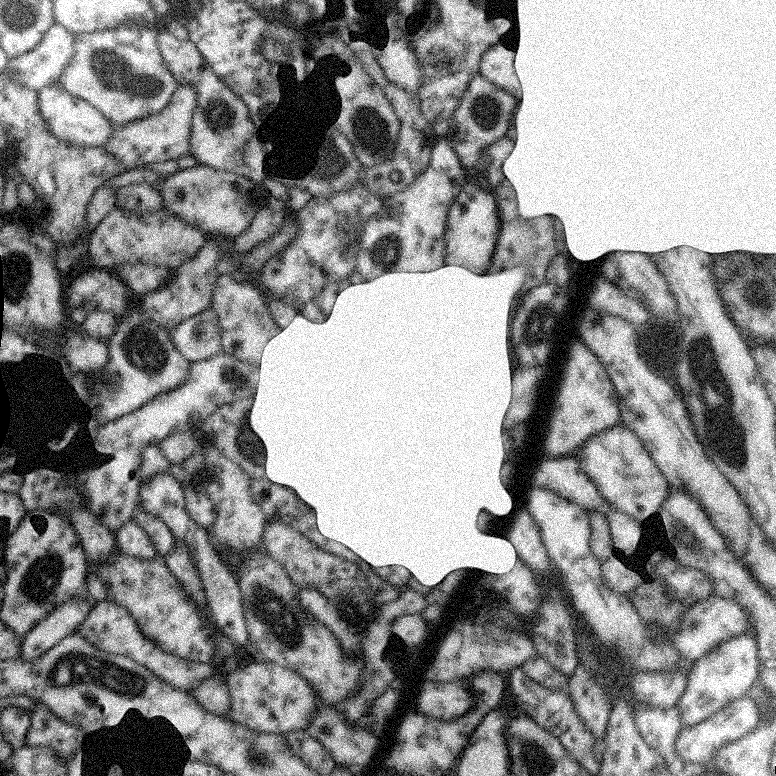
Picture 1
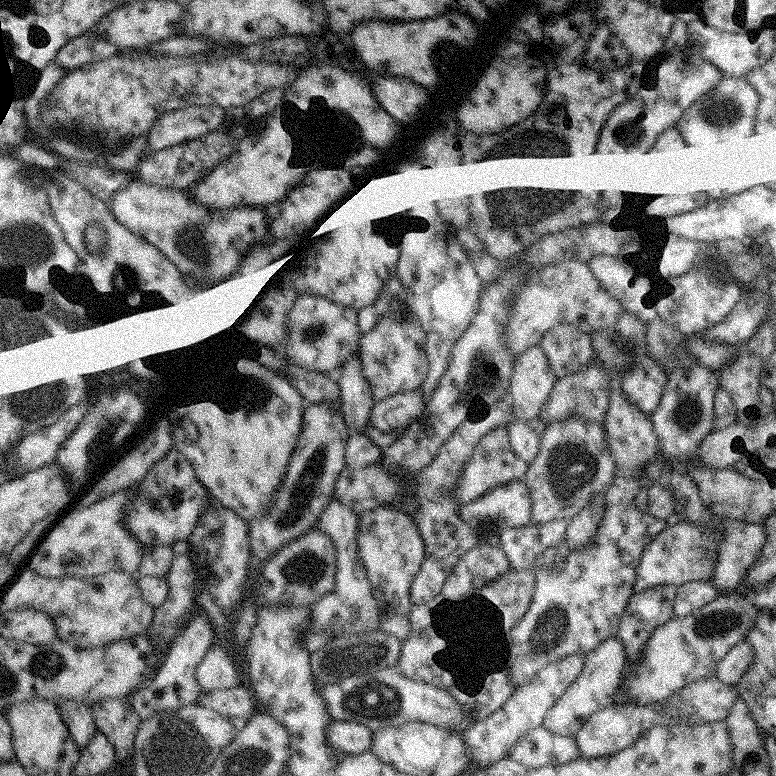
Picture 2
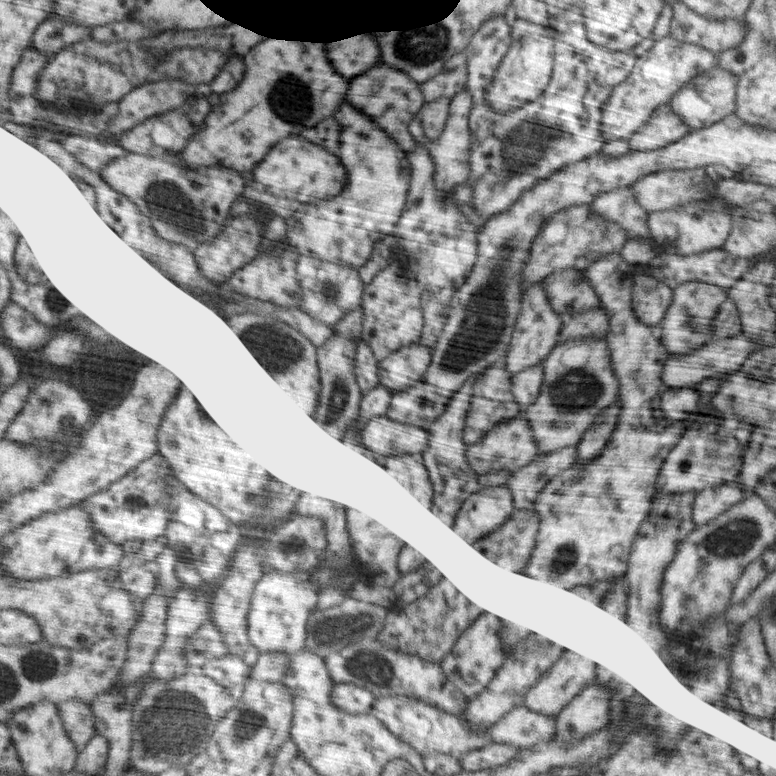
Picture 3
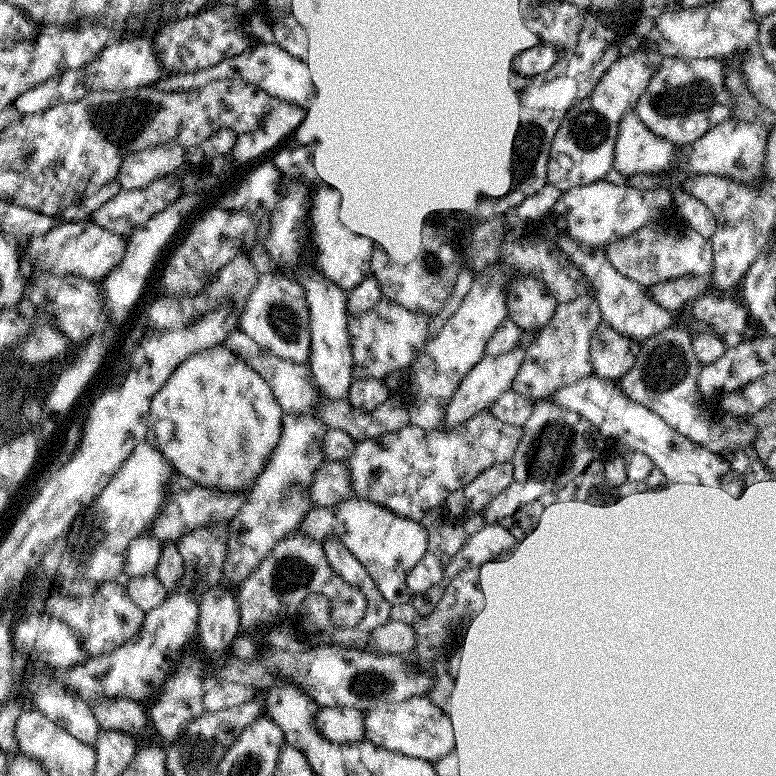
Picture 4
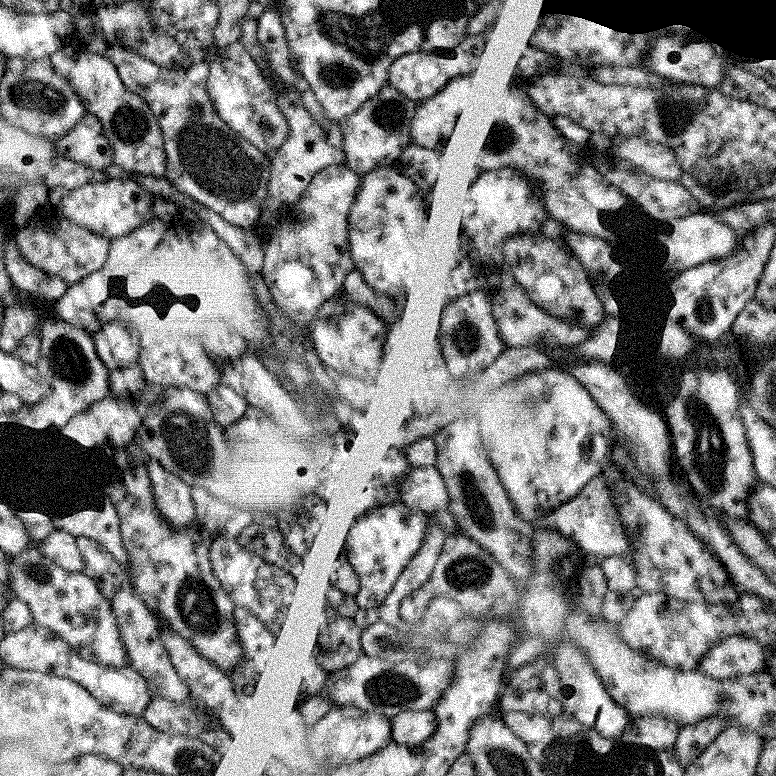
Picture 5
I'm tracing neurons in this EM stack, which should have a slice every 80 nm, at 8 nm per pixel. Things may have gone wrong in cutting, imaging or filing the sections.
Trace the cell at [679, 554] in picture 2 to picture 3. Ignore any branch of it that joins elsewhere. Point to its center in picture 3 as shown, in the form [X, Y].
[697, 463]

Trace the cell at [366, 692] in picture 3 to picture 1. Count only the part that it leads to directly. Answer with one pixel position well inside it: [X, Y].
[441, 700]

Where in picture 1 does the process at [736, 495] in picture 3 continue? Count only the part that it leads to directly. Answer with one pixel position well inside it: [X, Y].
[133, 541]

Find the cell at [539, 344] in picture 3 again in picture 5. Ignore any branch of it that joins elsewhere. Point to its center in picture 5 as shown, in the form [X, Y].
[220, 342]

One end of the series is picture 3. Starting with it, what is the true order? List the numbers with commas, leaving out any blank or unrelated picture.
3, 2, 5, 4, 1

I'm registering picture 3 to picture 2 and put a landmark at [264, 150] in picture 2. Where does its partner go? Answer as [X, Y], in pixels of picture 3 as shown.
[225, 123]

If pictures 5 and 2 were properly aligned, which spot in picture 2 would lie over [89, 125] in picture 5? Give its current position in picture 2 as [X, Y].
[668, 137]

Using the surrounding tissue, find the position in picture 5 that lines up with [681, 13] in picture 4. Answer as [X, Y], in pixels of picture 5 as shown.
[39, 8]

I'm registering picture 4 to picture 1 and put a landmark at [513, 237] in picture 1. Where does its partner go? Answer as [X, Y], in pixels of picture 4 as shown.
[301, 233]

